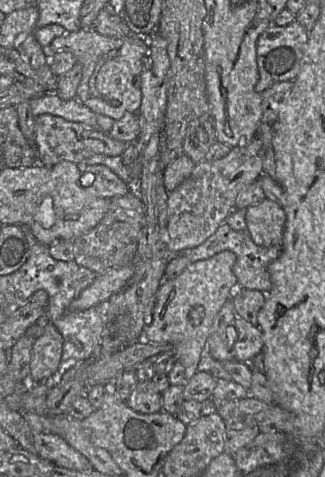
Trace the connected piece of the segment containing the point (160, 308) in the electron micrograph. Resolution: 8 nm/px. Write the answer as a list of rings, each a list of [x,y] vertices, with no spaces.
[[[222,251],[209,259],[189,264],[181,275],[172,280],[164,279],[159,286],[152,321],[144,327],[143,339],[151,344],[172,344],[174,357],[185,368],[186,382],[198,371],[216,315],[238,287],[233,272],[235,262],[233,252]]]

